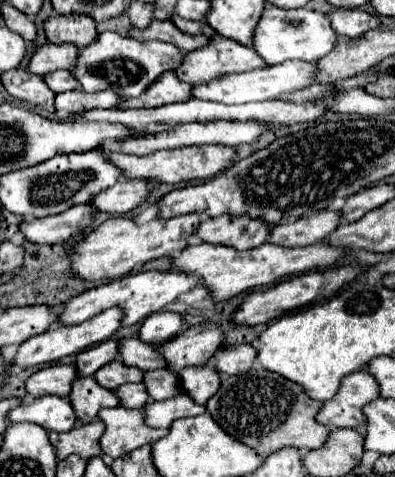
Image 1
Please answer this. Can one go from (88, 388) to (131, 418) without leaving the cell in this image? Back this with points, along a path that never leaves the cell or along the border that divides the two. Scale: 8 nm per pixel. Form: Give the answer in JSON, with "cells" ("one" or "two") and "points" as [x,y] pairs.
{"cells":"two","points":[[97,419],[96,416],[98,415],[98,412],[101,409],[119,406]]}

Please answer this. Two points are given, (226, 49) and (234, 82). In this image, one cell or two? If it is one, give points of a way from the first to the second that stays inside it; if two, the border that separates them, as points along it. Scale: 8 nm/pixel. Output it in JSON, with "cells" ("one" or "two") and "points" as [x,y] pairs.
{"cells":"two","points":[[191,87],[216,79],[217,77],[222,77],[223,75],[228,75],[229,73],[251,71],[251,69],[263,68],[266,65]]}

